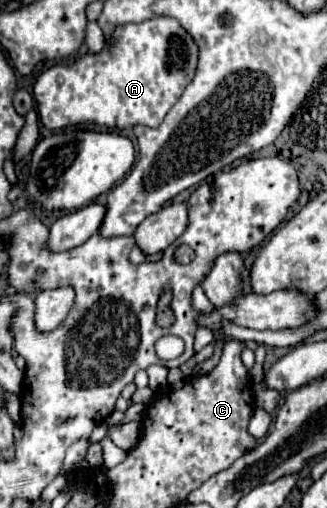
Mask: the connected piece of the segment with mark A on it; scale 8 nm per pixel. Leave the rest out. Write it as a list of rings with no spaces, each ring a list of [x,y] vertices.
[[[155,17],[143,23],[131,23],[117,27],[115,45],[107,47],[97,55],[83,55],[71,63],[55,65],[43,71],[35,81],[35,101],[39,119],[47,129],[63,129],[79,123],[99,123],[105,127],[133,127],[137,123],[157,127],[173,103],[181,97],[183,89],[195,75],[197,45],[191,35],[171,17]]]

